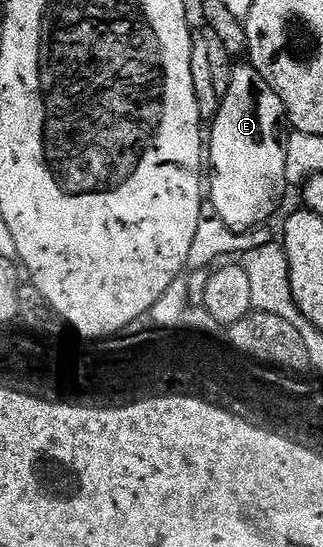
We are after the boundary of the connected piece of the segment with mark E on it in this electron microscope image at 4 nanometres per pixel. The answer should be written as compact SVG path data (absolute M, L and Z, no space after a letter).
M252 64L234 65L231 72L231 84L227 84L227 96L221 98L221 107L211 119L213 131L207 134L207 162L213 165L213 179L207 182L207 198L215 208L217 215L232 230L256 230L264 227L265 221L277 210L277 201L285 194L287 181L285 176L285 146L283 138L277 135L277 129L283 126L285 105L279 96L259 76Z

